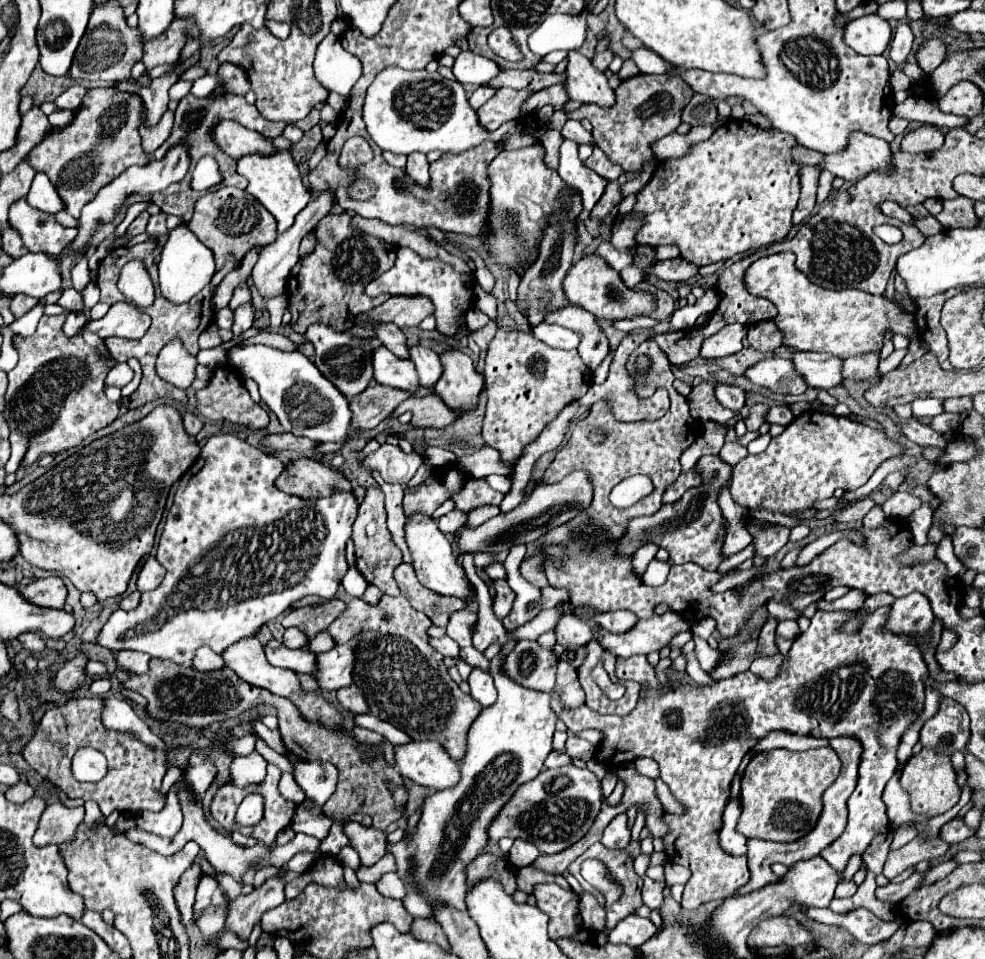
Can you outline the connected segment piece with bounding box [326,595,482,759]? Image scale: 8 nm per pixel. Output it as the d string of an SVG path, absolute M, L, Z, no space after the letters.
M384 595L376 605L366 605L366 601L352 599L344 615L338 617L326 629L326 633L334 639L336 645L344 645L352 639L358 639L352 679L354 679L354 685L364 693L372 715L406 731L412 739L438 741L452 759L460 759L464 755L464 737L468 733L468 725L472 725L472 721L478 717L482 705L474 701L470 695L462 693L460 687L450 679L448 669L442 663L442 655L430 645L430 637L428 637L430 625L432 623L428 621L428 617L412 609L406 597Z

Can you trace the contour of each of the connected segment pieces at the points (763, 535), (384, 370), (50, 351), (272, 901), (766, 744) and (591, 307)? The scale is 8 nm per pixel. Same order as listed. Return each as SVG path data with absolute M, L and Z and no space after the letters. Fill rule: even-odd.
M748 525L748 531L754 537L756 555L762 555L762 557L776 555L788 543L788 535L790 535L788 527L772 527L770 529L770 527Z
M376 347L372 351L372 365L374 365L374 379L382 385L408 391L414 391L420 385L412 361L400 359L384 347Z
M42 315L34 335L12 337L20 359L8 373L4 417L8 417L10 431L20 431L30 441L20 467L30 467L48 451L60 453L80 445L118 417L118 405L104 395L104 377L114 361L104 363L82 337L66 337L62 333L64 317Z
M270 877L250 895L238 895L228 901L228 919L224 929L236 933L240 941L246 941L262 915L284 903L284 899L284 883L278 877Z
M771 731L767 736L761 739L753 748L755 753L764 750L774 749L774 747L786 747L792 751L806 751L814 747L826 747L828 739L824 737L810 737L792 734L786 731Z
M584 255L576 265L570 267L564 279L564 293L570 303L588 309L598 319L634 319L656 311L656 297L652 293L628 289L620 275L610 269L598 255Z

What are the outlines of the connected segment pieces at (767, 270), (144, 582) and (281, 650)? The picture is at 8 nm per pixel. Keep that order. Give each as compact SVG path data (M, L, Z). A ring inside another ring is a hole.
M776 253L776 255L762 257L748 267L746 277L744 277L748 291L752 291L752 295L768 297L776 305L778 315L776 315L774 323L782 331L786 347L798 349L798 351L824 351L824 353L836 355L840 359L848 359L848 357L858 357L858 355L866 355L872 351L878 353L884 345L884 337L888 331L892 335L904 335L908 339L912 339L916 335L914 315L906 313L896 301L890 301L884 295L870 295L870 293L864 293L858 289L832 291L832 289L818 287L818 285L810 283L808 277L796 269L794 259L796 257L792 257L792 253Z
M148 557L138 573L138 579L136 579L138 591L156 589L160 585L160 581L164 579L164 573L166 573L166 569L154 557Z
M264 645L264 653L266 653L266 659L276 667L302 671L302 673L314 673L314 669L316 669L316 661L314 661L312 651L286 649L284 645L280 645L276 649L270 649L268 645Z

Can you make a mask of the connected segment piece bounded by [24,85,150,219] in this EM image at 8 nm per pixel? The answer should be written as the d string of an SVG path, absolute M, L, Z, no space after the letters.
M114 87L88 89L70 125L50 131L24 161L36 171L46 173L56 187L64 211L80 219L82 207L112 179L132 165L146 165L150 159L140 147L138 127L142 123L142 101L138 93L122 93Z

